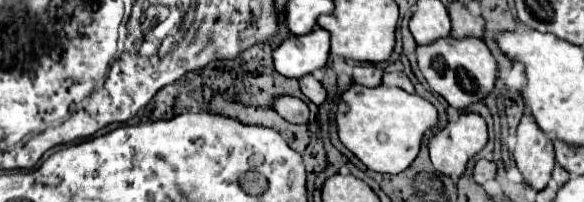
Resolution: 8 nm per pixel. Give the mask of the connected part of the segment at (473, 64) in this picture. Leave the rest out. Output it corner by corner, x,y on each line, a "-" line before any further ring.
448,36
436,40
434,44
418,46
416,52
418,52
418,68
424,74
430,88
460,112
464,112
470,104
482,102
494,90
498,78
498,64
490,54
488,46
478,38
456,40

